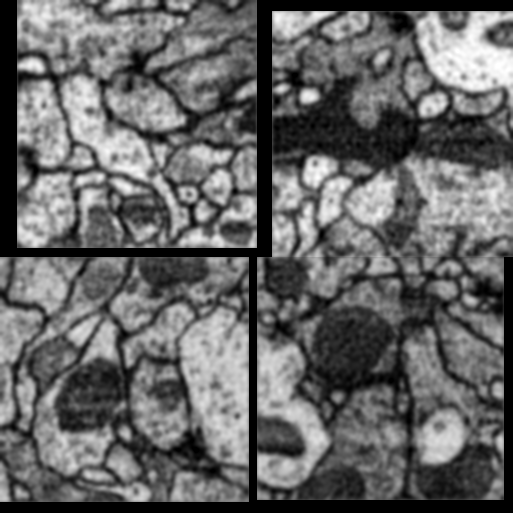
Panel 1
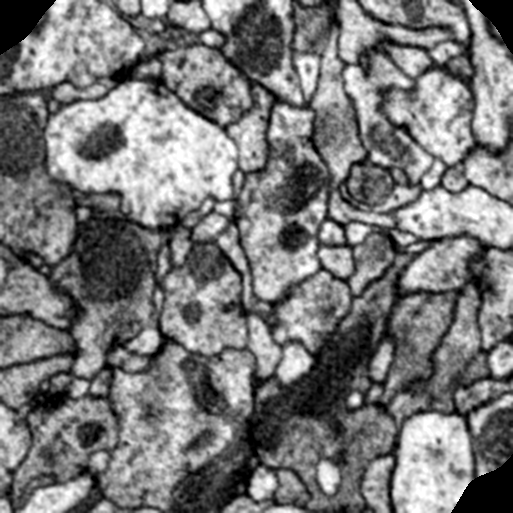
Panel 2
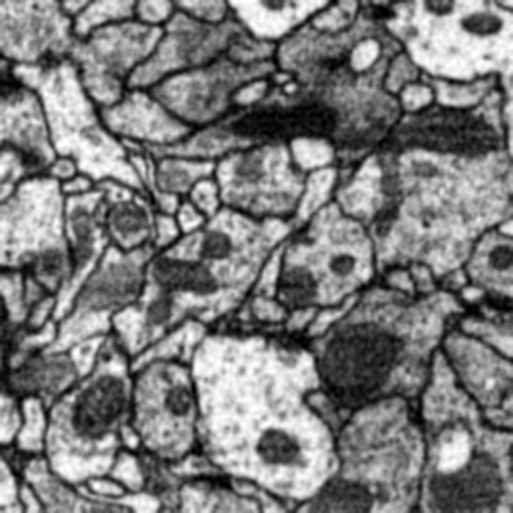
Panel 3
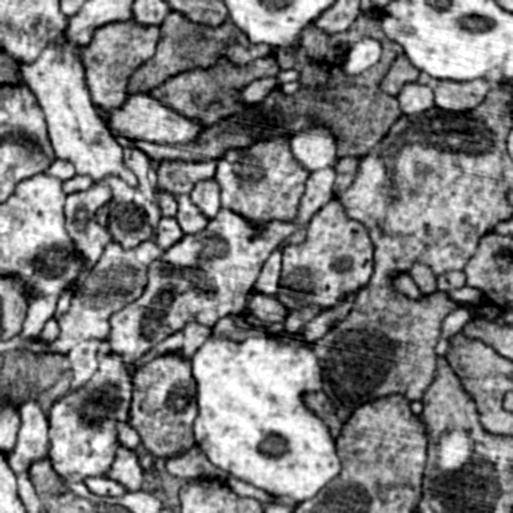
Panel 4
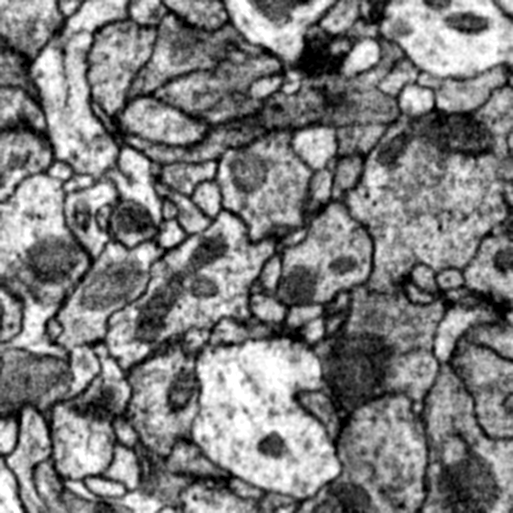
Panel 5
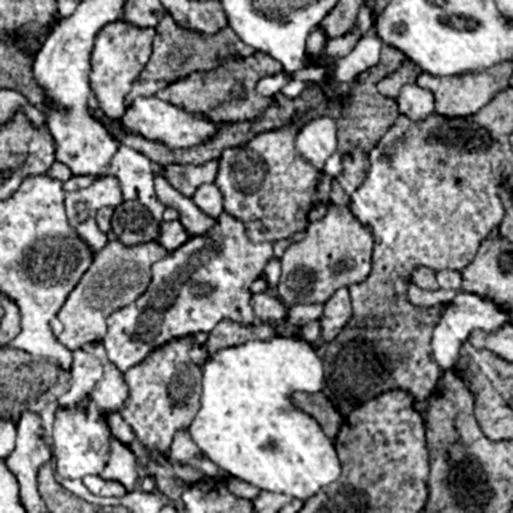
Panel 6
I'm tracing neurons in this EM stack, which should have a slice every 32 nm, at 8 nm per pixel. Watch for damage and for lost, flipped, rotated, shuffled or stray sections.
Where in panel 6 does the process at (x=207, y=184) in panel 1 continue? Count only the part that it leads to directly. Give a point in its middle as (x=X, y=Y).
(x=209, y=199)

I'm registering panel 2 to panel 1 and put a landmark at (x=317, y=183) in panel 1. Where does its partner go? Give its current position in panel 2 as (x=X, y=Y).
(x=286, y=348)

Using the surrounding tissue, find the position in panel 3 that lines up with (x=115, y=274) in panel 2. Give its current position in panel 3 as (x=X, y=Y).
(x=367, y=346)

